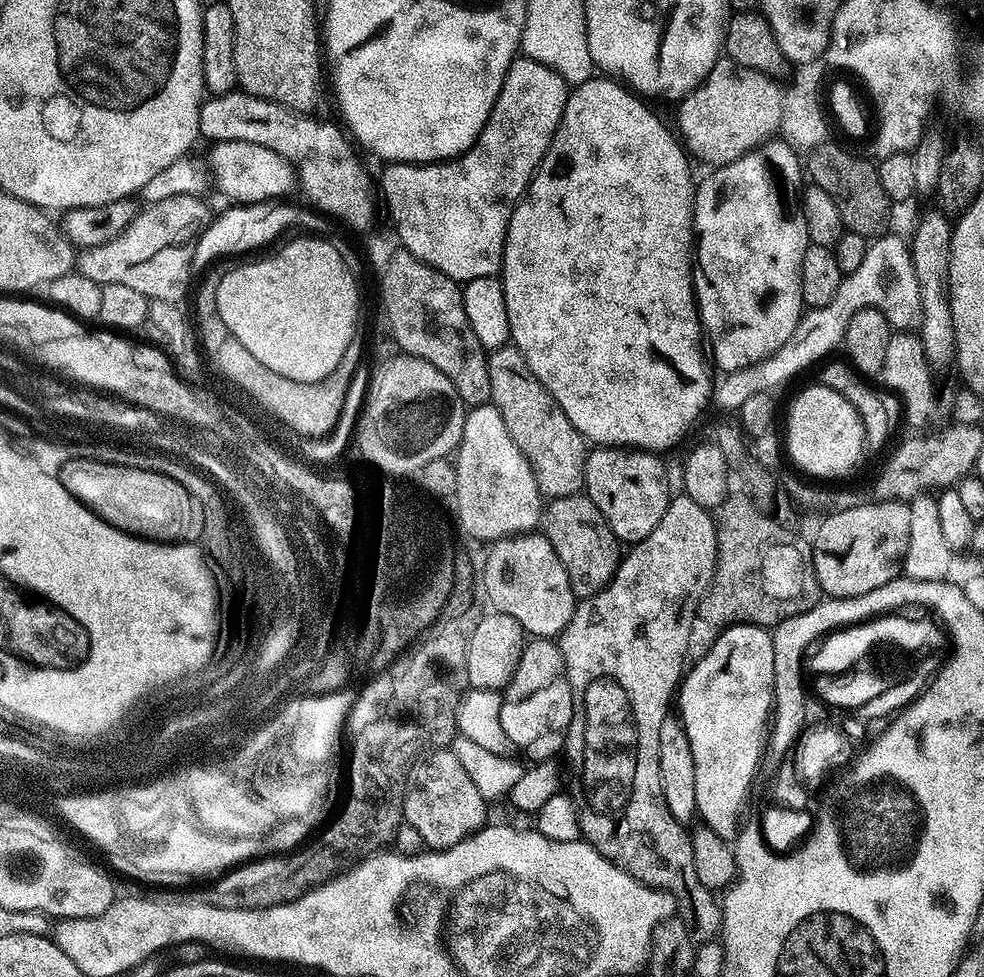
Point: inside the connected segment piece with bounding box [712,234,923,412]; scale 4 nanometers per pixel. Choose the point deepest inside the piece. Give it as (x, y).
(886, 281)

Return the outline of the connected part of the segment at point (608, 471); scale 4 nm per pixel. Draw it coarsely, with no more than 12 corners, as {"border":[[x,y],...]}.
{"border":[[596,446],[583,491],[617,540],[662,522],[670,493],[657,453]]}

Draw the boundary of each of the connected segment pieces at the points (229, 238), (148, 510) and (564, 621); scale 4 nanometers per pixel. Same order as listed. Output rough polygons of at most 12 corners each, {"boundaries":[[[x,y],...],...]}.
{"boundaries":[[[288,202],[228,206],[200,236],[193,269],[252,252],[300,220]],[[98,460],[59,465],[62,486],[107,524],[148,540],[174,520],[193,492],[154,496],[154,470]],[[542,534],[491,545],[484,592],[532,638],[556,638],[578,598]]]}

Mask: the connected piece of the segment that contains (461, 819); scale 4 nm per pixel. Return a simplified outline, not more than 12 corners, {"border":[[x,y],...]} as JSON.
{"border":[[450,750],[413,767],[404,818],[432,850],[485,827],[486,801]]}

